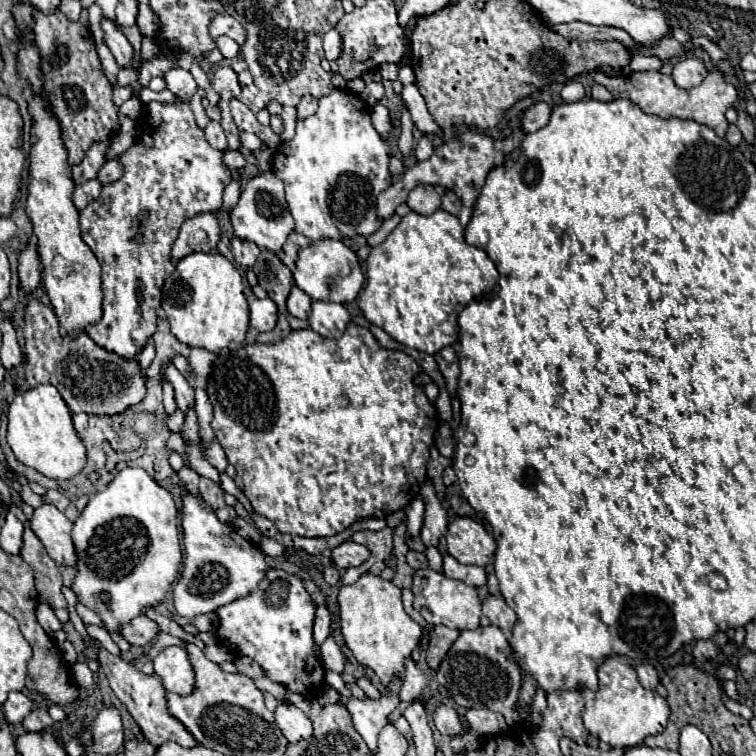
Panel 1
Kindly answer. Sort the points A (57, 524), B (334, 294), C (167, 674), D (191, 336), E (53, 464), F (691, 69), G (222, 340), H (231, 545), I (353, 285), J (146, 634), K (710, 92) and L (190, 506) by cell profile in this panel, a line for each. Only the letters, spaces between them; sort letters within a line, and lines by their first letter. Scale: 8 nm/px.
A
B I
C
D G
E
F
H L
J
K

